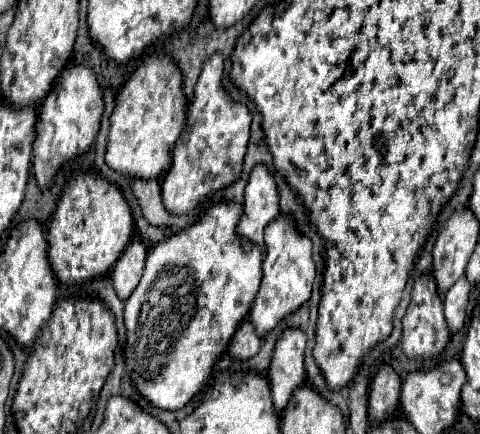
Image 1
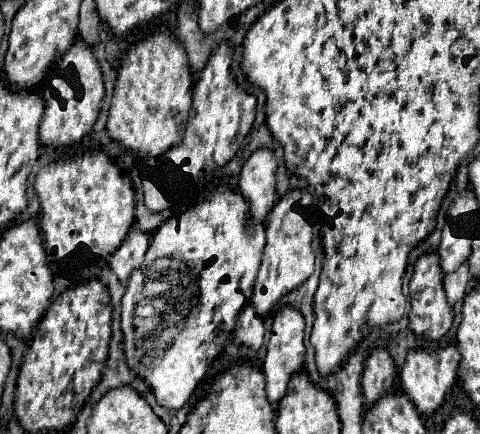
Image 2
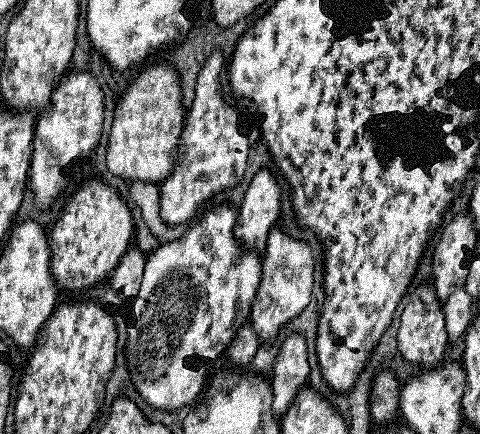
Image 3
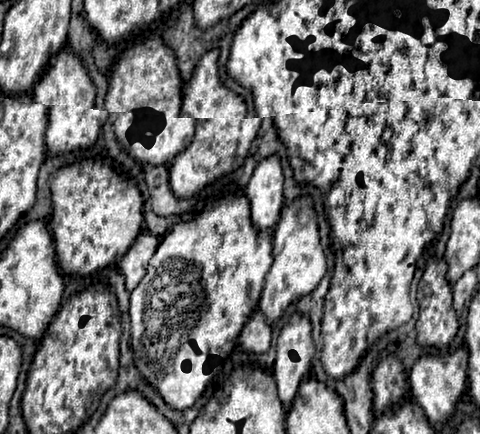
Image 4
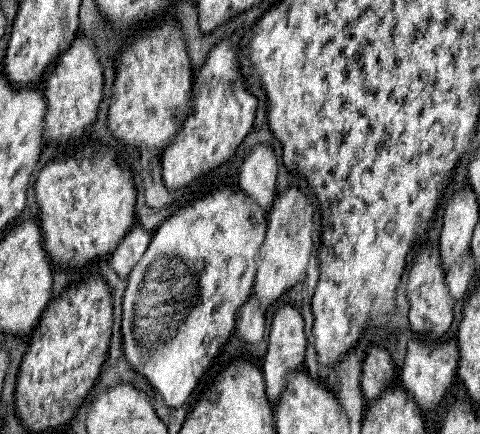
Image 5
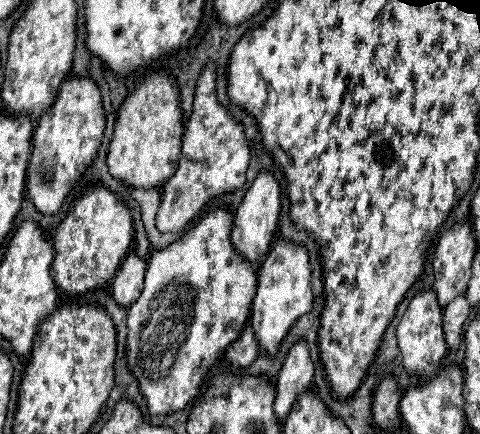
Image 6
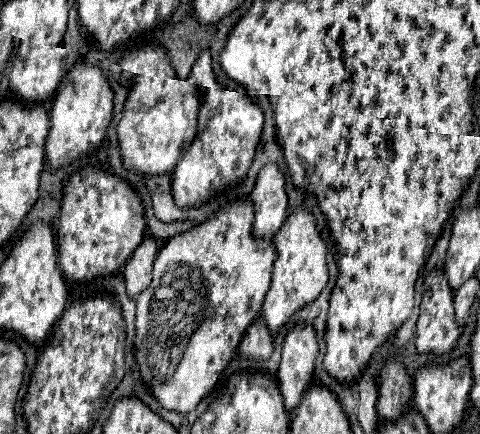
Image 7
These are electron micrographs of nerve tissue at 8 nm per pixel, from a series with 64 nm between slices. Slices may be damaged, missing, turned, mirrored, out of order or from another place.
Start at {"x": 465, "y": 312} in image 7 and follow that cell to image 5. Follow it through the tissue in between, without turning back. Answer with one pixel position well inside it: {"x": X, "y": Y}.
{"x": 459, "y": 274}

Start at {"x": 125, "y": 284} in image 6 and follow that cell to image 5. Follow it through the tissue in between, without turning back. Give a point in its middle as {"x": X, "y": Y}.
{"x": 131, "y": 250}

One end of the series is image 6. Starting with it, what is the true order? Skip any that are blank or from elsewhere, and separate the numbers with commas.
6, 3, 1, 7, 4, 2, 5

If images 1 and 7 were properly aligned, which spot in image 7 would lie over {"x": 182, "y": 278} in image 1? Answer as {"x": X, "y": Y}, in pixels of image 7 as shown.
{"x": 193, "y": 281}

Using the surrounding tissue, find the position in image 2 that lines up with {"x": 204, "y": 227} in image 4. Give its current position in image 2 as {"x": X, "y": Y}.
{"x": 196, "y": 226}

